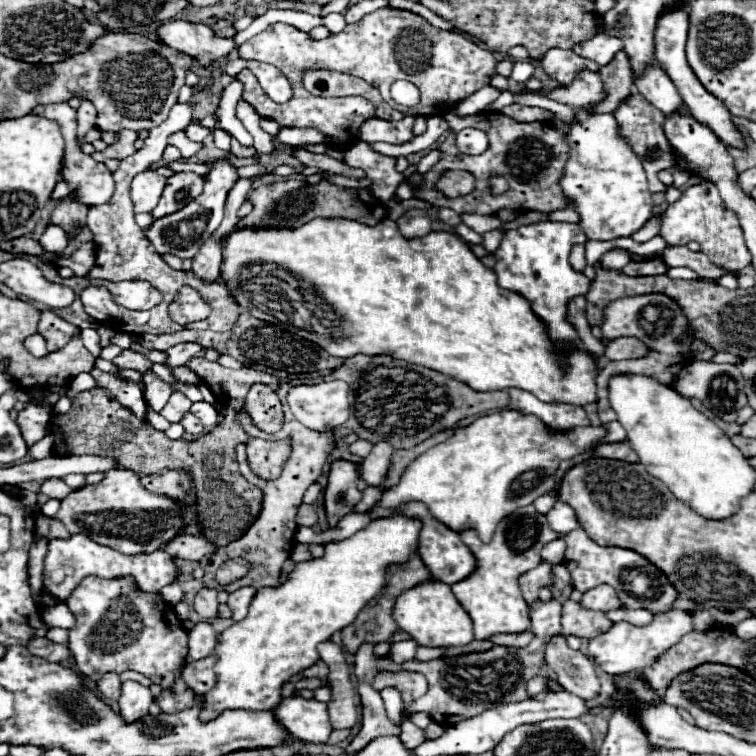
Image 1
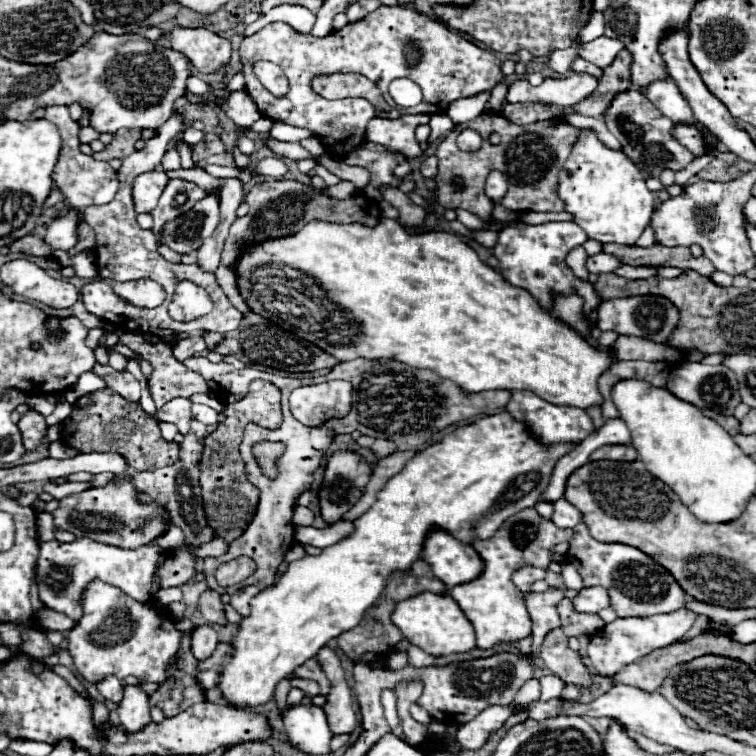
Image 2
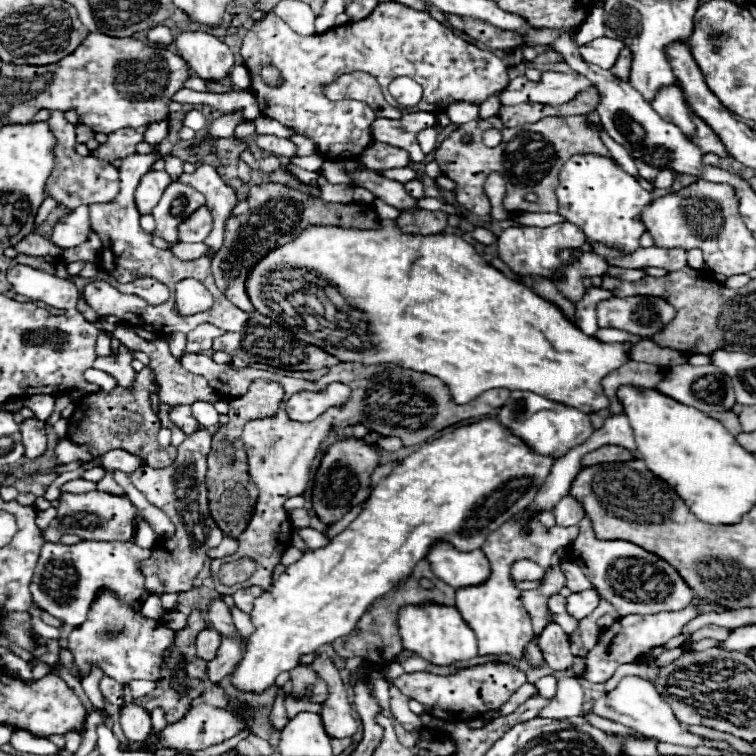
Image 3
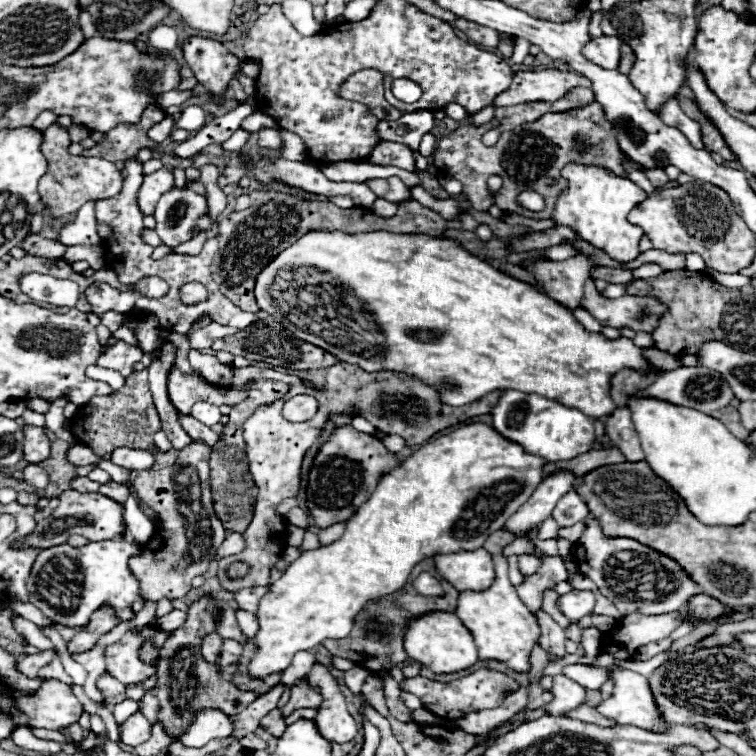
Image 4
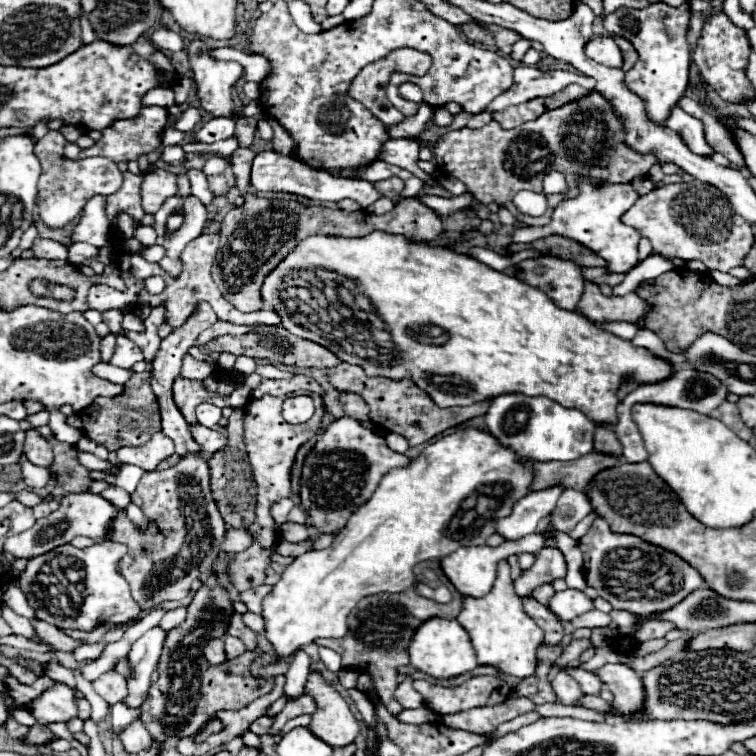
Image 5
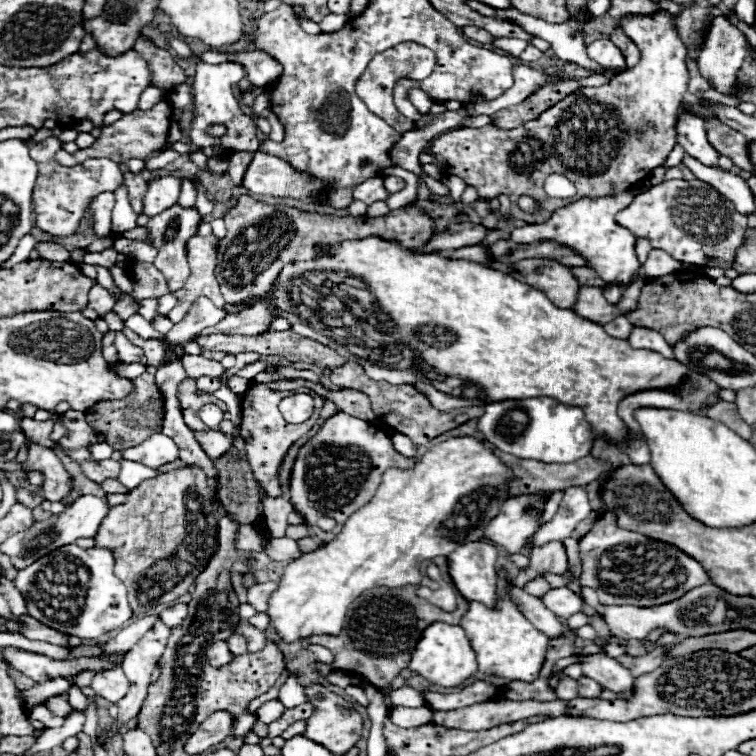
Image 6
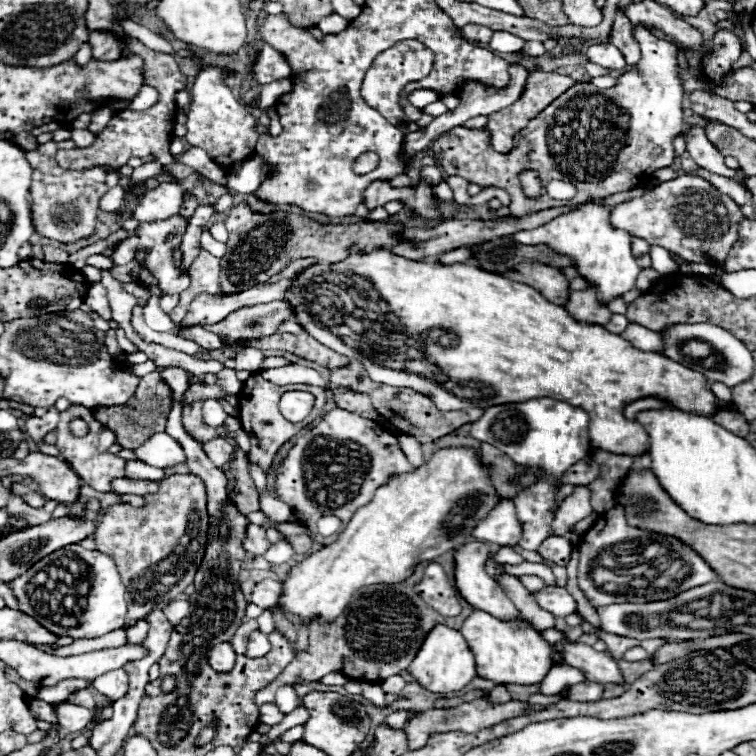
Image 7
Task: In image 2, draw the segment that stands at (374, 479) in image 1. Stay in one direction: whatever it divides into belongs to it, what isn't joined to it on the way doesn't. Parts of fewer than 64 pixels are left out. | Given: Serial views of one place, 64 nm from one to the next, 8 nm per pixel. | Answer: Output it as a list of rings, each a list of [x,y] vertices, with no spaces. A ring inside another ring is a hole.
[[[376,440],[374,444],[372,444],[372,454],[374,454],[374,458],[380,462],[380,460],[384,460],[384,458],[388,458],[392,452],[396,452],[396,446],[394,446],[394,442],[390,442],[390,440]]]

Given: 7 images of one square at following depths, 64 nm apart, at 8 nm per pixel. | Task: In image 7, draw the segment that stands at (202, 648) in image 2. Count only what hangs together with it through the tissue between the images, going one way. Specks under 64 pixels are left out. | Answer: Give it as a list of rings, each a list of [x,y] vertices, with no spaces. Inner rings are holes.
[[[228,642],[216,644],[210,648],[208,662],[216,672],[228,672],[228,670],[232,670],[232,666],[236,662],[236,652],[232,650],[232,646]]]

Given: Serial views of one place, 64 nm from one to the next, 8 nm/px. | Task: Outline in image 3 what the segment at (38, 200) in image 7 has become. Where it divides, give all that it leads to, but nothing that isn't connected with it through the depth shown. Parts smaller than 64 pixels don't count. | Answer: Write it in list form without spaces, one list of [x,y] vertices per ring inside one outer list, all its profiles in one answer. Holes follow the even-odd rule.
[[[52,110],[48,124],[58,140],[58,146],[54,150],[54,170],[46,182],[46,196],[56,198],[60,206],[66,206],[68,210],[78,208],[78,206],[90,206],[90,204],[100,204],[100,202],[110,202],[116,198],[118,188],[120,188],[120,178],[118,170],[106,162],[98,160],[92,156],[80,156],[76,152],[76,126],[66,122],[64,112]]]

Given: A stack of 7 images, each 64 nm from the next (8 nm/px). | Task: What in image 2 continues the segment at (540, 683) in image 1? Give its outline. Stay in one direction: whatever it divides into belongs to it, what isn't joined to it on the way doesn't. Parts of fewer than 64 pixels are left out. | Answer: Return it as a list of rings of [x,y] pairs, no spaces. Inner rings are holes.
[[[532,678],[520,688],[520,692],[512,704],[526,704],[530,700],[538,700],[538,696],[540,696],[540,682],[538,682],[538,678]]]

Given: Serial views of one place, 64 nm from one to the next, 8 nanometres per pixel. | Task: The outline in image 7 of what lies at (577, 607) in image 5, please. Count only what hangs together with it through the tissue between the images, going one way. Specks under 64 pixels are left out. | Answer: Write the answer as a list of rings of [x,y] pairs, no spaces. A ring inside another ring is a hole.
[[[546,586],[544,590],[536,592],[534,598],[544,610],[552,612],[556,618],[566,618],[568,614],[576,612],[576,600],[572,598],[572,594],[568,594],[566,588]]]

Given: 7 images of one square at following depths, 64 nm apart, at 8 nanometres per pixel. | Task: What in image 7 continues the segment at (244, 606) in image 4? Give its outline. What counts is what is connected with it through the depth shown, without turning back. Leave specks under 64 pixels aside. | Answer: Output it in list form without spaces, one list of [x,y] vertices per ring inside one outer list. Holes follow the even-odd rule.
[[[262,580],[254,586],[250,594],[250,602],[260,606],[262,610],[268,610],[270,606],[276,604],[280,592],[282,592],[282,584],[278,580]]]

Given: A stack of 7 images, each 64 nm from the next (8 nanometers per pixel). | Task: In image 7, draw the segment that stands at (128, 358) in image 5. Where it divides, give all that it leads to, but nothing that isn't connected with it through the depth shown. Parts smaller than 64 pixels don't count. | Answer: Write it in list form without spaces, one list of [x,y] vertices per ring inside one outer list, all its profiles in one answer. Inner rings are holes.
[[[122,328],[116,330],[116,338],[118,338],[118,346],[120,346],[120,350],[122,350],[124,354],[134,354],[134,352],[138,352],[138,348],[126,338],[126,334],[124,334]]]

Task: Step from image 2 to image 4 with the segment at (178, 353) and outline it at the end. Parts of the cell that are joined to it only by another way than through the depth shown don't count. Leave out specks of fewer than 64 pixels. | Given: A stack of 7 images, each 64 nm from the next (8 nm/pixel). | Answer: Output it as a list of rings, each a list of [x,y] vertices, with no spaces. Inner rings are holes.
[[[212,322],[210,326],[204,326],[202,330],[194,330],[194,332],[188,336],[190,348],[210,348],[216,338],[224,338],[224,336],[234,334],[234,332],[238,332],[238,330],[232,330],[232,328],[228,328],[228,326],[220,326],[220,324],[216,324],[216,322]]]

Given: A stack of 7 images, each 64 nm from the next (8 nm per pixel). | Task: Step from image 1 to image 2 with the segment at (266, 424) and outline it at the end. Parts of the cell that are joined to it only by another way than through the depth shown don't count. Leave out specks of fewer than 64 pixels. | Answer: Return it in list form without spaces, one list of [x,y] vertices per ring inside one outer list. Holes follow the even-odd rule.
[[[254,380],[244,398],[244,422],[268,424],[278,428],[282,424],[280,390],[266,380]],[[112,390],[90,392],[74,402],[72,414],[62,420],[60,442],[78,452],[116,452],[126,456],[126,464],[138,472],[172,466],[180,458],[180,444],[166,442],[158,424],[136,404],[128,404]],[[238,404],[226,406],[224,414],[226,420],[210,436],[206,436],[200,458],[200,486],[208,522],[226,522],[226,524],[210,524],[214,528],[216,538],[232,542],[248,528],[250,520],[254,518],[260,500],[260,490],[248,482],[244,468],[238,466],[238,446],[244,434],[244,422],[238,418],[242,416],[238,414]]]

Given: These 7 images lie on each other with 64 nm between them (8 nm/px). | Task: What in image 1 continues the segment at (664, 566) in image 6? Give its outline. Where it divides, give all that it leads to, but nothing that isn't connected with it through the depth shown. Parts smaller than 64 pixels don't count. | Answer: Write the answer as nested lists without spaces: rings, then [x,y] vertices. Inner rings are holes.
[[[582,528],[566,534],[564,542],[566,542],[566,552],[564,552],[562,564],[568,568],[574,580],[574,588],[578,592],[590,590],[600,584],[610,584],[618,590],[618,596],[626,602],[626,608],[632,608],[632,610],[650,608],[654,612],[666,612],[678,596],[674,586],[668,582],[668,578],[654,564],[650,564],[644,556],[636,554],[634,550],[622,550],[616,546],[612,548],[598,546],[584,534]]]

